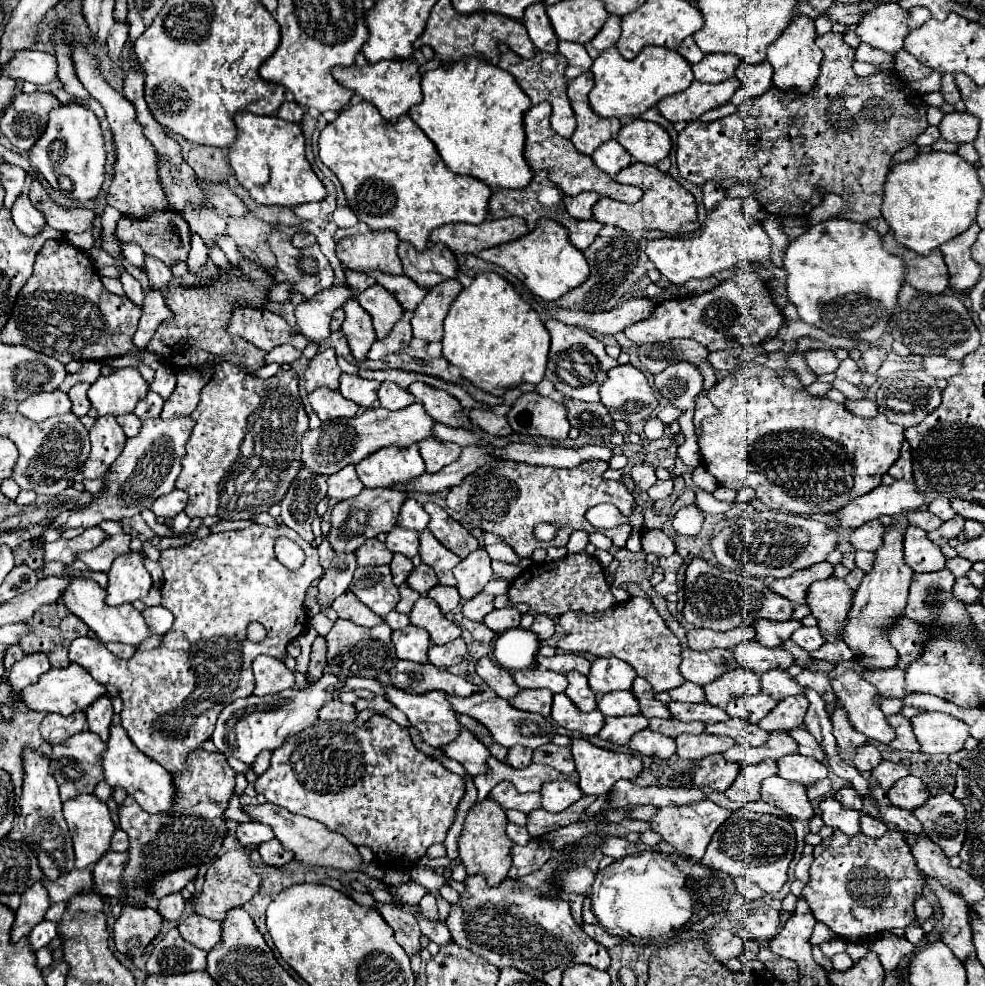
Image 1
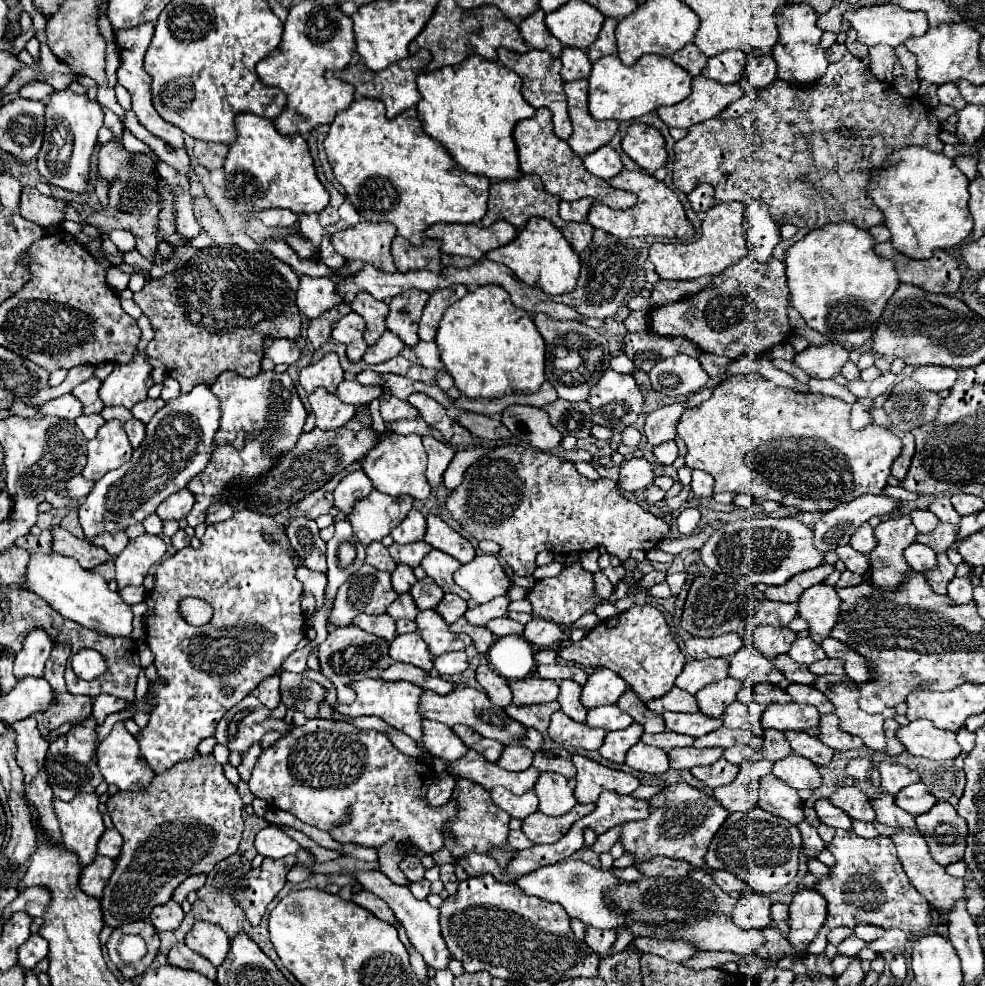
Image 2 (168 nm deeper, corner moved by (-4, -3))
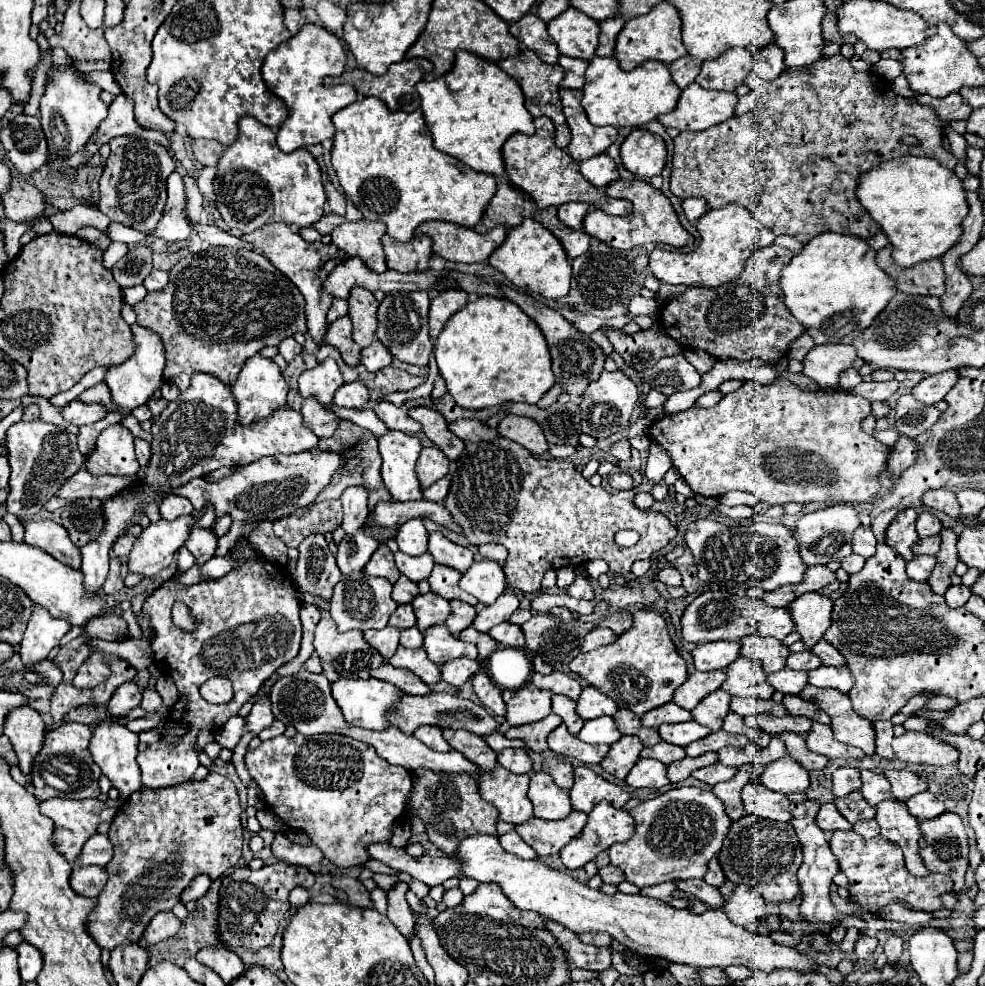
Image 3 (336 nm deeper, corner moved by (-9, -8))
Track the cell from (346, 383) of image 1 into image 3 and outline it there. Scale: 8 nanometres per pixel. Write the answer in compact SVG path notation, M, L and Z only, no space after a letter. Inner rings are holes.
M361 382L343 384L335 392L335 404L345 406L345 408L361 408L367 400L369 400L369 390Z

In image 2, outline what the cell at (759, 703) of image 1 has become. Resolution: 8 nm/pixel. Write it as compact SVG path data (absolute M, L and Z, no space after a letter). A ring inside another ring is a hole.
M734 701L730 707L726 707L724 711L724 725L726 727L738 727L744 731L750 731L754 735L762 735L762 725L760 725L760 717L766 711L766 705L758 705L758 703L740 703Z

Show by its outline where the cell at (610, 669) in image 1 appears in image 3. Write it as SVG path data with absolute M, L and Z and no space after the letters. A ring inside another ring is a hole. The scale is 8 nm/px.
M583 688L581 696L577 700L577 714L587 722L599 716L613 716L617 712L615 702L611 702L607 696L603 696L597 688Z

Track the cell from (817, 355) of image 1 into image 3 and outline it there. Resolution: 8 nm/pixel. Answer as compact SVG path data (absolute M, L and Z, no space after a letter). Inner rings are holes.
M849 344L815 346L803 360L803 374L813 378L821 388L835 388L839 374L855 360L855 348Z

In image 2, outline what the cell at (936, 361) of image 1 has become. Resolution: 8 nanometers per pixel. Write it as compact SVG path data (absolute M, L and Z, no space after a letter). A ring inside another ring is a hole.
M924 365L914 371L912 379L918 381L920 387L928 391L942 391L942 389L950 389L956 383L956 369Z

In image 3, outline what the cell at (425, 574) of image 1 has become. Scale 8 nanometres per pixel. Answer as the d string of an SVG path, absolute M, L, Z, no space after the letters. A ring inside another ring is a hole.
M429 592L425 596L417 596L411 604L413 604L415 616L417 616L417 626L421 628L421 632L425 632L431 626L445 624L447 616L449 616L449 602L435 596L433 592Z

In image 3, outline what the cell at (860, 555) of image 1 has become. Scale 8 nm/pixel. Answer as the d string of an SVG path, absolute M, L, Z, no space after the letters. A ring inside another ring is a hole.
M851 554L851 556L847 556L847 558L841 560L841 568L843 568L847 574L859 572L859 570L863 568L863 564L865 564L865 558L859 556L859 554Z

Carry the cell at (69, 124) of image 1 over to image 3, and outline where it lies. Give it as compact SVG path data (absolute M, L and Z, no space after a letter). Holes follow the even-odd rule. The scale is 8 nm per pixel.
M55 68L49 72L45 94L41 98L41 126L49 142L49 158L61 158L83 150L83 144L91 138L91 132L99 126L99 120L107 116L107 104L101 100L101 88L89 84L81 74L71 68Z

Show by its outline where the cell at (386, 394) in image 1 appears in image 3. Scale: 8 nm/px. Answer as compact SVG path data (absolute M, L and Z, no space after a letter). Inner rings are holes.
M383 402L383 404L377 404L373 408L373 412L377 414L377 418L389 428L389 430L401 430L405 434L417 434L421 432L419 428L419 422L411 420L411 416L407 416L407 410L405 408L399 408L391 402Z

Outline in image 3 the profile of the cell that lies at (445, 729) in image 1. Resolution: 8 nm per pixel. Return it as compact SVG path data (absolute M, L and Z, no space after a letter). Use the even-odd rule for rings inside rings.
M339 678L331 682L331 694L349 724L375 730L391 726L387 724L385 712L399 696L403 696L395 686L375 678Z

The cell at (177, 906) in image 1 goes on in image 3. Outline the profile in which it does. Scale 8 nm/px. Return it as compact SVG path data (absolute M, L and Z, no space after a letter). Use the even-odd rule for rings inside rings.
M159 912L149 926L143 932L143 940L147 944L157 944L161 940L167 940L171 936L175 936L175 932L179 930L179 920L173 916L173 912Z

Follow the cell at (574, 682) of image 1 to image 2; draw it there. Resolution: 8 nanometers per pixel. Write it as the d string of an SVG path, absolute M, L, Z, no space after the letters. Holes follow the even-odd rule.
M566 679L566 681L560 683L558 703L560 703L562 711L574 721L586 721L586 715L588 715L588 709L582 705L580 695L582 695L582 685L580 683L576 683L572 679Z

